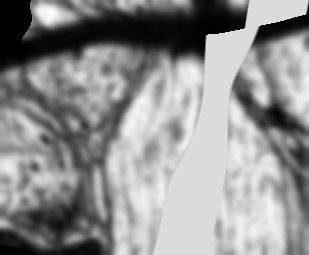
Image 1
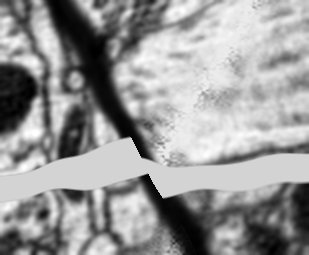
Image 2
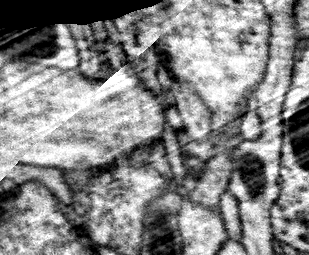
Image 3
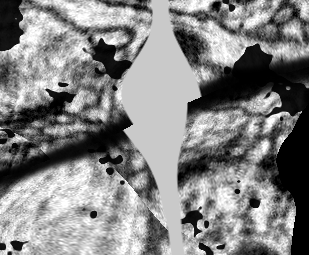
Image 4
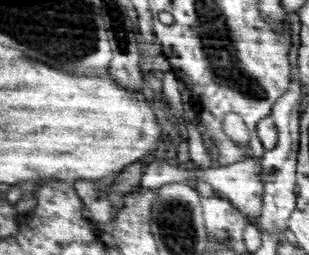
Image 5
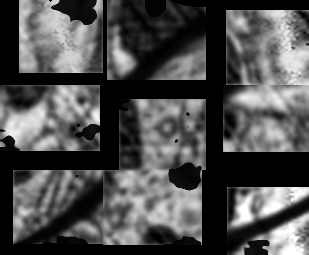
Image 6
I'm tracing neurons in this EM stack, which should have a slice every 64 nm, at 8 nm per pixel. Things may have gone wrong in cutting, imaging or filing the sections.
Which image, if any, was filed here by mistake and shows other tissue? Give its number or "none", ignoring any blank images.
none

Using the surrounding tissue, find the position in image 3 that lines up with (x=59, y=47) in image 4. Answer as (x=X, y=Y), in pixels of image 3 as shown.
(x=236, y=86)

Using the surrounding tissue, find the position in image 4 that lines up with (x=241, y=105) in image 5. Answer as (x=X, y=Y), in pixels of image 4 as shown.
(x=65, y=61)

